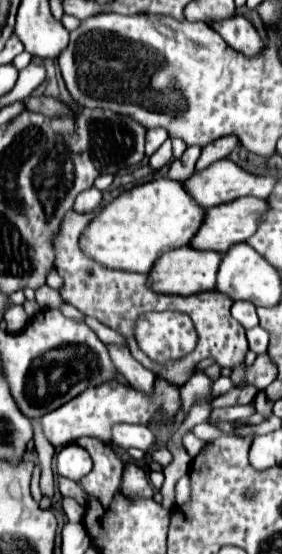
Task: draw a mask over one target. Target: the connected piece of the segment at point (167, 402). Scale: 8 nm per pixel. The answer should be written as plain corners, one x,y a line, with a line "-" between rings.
156,377
154,381
154,389
152,393
142,393
136,391
130,385
118,383
118,381
110,381
104,383
100,387
94,389
86,389
84,393
80,393
80,397
74,397
72,401
68,401
68,405
62,405
60,409
44,415
40,419
42,429
46,439
54,445
54,447
64,447
68,443
72,443
78,437
96,437
106,445
114,445
112,443
112,427
118,423
136,423
136,425
150,425
156,421
174,421
178,409
180,409
180,387
170,383
164,377

